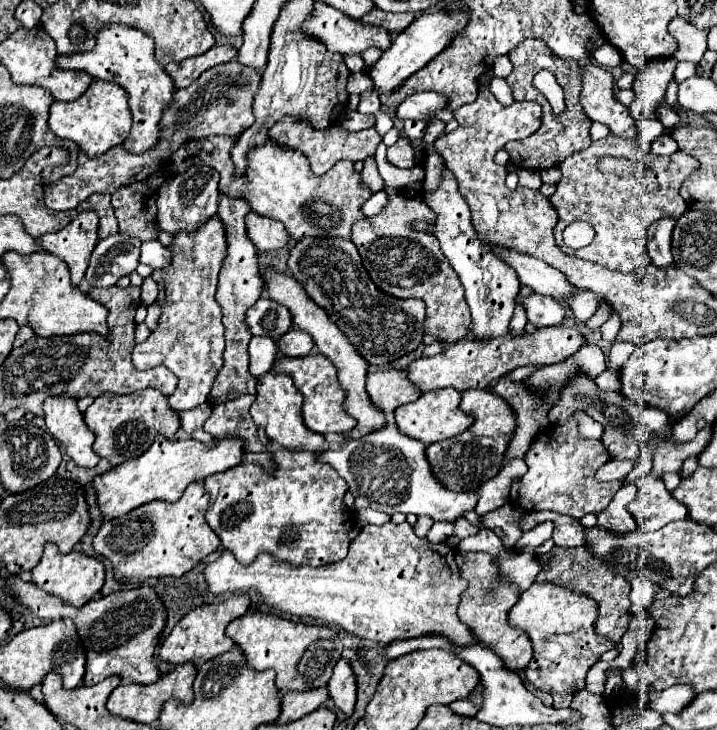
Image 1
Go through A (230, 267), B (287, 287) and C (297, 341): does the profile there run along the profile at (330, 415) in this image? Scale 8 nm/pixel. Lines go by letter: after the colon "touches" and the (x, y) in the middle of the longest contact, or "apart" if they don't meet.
A: apart
B: touches (339, 386)
C: touches (299, 356)

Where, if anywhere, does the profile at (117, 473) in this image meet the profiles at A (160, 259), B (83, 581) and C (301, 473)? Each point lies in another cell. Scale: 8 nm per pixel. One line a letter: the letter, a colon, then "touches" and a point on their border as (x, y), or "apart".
A: apart
B: apart
C: touches (220, 471)

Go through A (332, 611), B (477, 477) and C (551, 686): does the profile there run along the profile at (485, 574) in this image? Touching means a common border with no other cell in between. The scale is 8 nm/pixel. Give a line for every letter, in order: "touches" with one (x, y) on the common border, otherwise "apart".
A: touches (459, 599)
B: apart
C: touches (521, 630)

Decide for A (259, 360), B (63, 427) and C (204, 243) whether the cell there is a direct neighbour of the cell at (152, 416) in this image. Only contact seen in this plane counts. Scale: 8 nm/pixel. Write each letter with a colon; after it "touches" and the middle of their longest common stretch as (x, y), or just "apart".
A: apart
B: touches (93, 434)
C: touches (170, 406)

